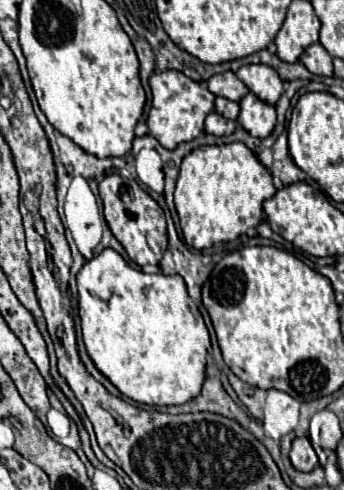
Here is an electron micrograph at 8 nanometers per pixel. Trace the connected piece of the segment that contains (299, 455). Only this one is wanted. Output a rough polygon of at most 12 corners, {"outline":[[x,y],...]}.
{"outline":[[295,438],[293,467],[311,472],[319,462],[308,438]]}

